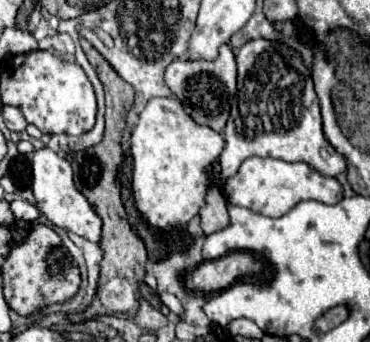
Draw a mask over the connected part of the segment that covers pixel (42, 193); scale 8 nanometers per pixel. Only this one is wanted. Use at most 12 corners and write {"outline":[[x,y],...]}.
{"outline":[[48,148],[32,156],[36,206],[58,228],[94,244],[102,220]]}

